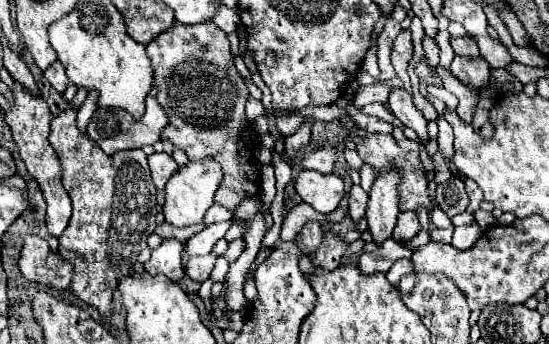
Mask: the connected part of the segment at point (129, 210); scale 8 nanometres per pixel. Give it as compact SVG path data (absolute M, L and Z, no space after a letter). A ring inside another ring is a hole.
M68 108L64 114L52 120L50 146L60 158L62 184L72 200L72 218L68 222L68 228L62 232L58 240L60 242L58 254L74 264L72 282L68 290L88 306L96 308L102 316L110 316L114 310L112 292L116 290L120 276L132 272L132 266L136 264L140 252L144 250L148 236L156 228L156 186L152 184L150 178L148 158L142 150L130 150L124 154L120 152L116 156L106 156L96 142L92 142L76 128L76 110L72 108Z

